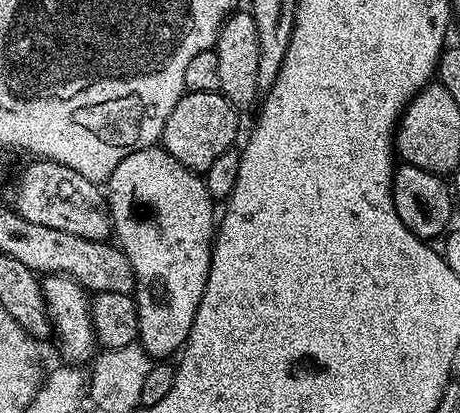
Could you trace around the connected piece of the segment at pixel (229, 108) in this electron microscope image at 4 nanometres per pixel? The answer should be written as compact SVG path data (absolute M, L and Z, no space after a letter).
M188 91L179 98L173 113L169 113L169 121L165 121L161 146L173 157L177 157L181 165L196 173L206 173L209 165L213 165L213 161L217 161L221 153L236 146L239 119L241 119L240 112L236 111L232 103L218 91L213 93Z

